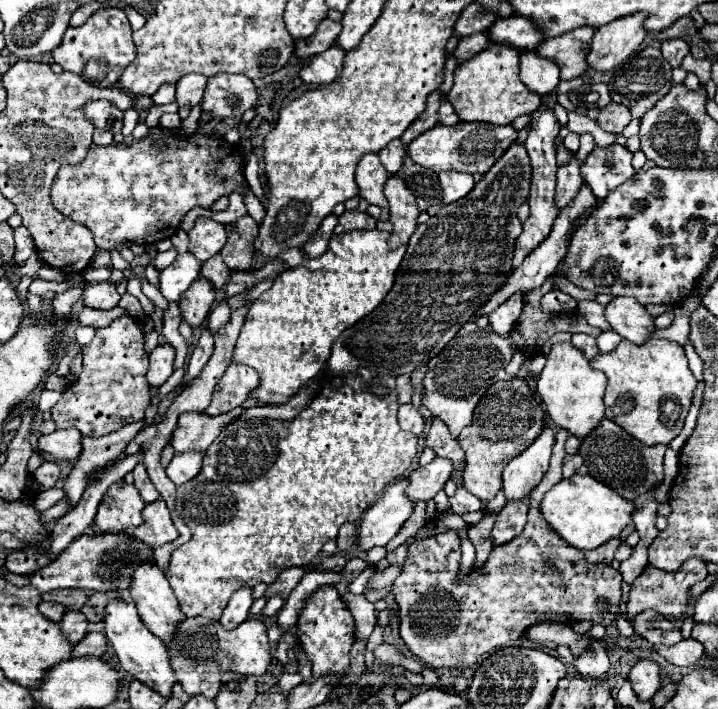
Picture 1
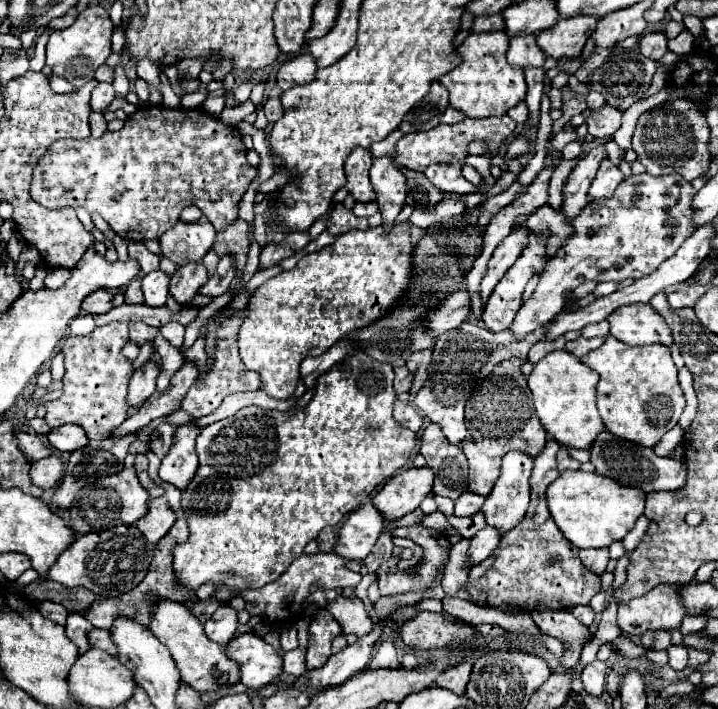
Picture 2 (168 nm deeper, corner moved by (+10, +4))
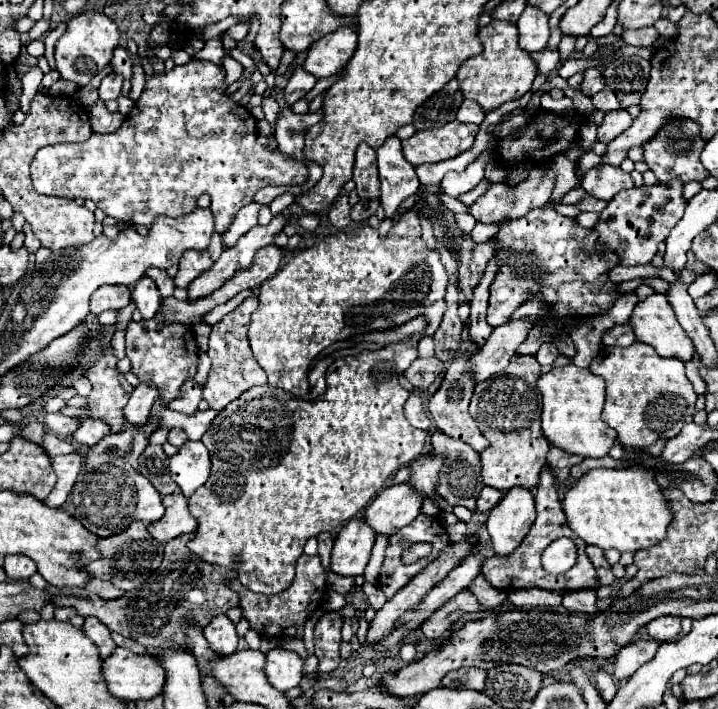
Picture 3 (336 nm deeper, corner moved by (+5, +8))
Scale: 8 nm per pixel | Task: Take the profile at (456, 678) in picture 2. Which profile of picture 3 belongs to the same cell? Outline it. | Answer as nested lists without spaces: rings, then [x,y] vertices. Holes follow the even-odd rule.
[[[461,668],[461,670],[449,672],[449,674],[443,678],[443,686],[445,686],[445,688],[455,688],[455,690],[469,688],[469,690],[483,692],[483,688],[485,688],[485,678],[487,678],[487,672],[481,670],[481,668]]]

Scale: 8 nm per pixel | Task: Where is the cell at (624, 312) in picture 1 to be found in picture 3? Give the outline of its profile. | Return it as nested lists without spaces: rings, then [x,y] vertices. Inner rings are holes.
[[[653,294],[653,296],[641,300],[635,306],[635,310],[629,318],[629,324],[633,326],[633,330],[637,334],[637,340],[653,346],[655,352],[663,358],[679,358],[683,362],[689,362],[695,354],[695,346],[691,344],[691,338],[683,332],[681,324],[677,322],[677,316],[675,316],[673,308],[669,306],[665,294]]]

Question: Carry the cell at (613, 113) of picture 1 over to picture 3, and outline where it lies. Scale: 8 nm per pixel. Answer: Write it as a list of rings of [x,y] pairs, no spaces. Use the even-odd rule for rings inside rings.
[[[615,110],[615,112],[607,112],[603,124],[597,130],[597,140],[603,144],[609,144],[611,140],[615,140],[615,136],[619,136],[621,132],[625,132],[631,126],[633,118],[627,110]]]

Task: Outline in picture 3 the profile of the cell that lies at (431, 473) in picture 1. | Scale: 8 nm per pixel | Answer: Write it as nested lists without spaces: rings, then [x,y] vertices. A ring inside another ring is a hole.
[[[397,484],[383,490],[365,510],[363,520],[373,532],[391,536],[399,528],[411,524],[421,514],[419,496],[409,488],[409,484]]]

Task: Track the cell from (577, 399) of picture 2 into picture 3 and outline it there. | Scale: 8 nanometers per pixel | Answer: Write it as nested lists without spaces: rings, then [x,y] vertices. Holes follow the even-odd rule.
[[[567,364],[543,374],[537,380],[537,386],[543,396],[541,428],[549,444],[583,458],[603,458],[609,454],[611,446],[617,440],[617,432],[601,420],[605,382],[599,376],[591,374],[589,370],[577,368],[575,364]]]

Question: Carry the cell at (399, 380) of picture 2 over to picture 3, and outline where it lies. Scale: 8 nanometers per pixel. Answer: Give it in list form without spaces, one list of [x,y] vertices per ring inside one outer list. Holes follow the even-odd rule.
[[[417,358],[411,362],[411,366],[405,370],[405,378],[415,388],[427,388],[435,382],[435,378],[445,370],[445,364],[437,358]]]

